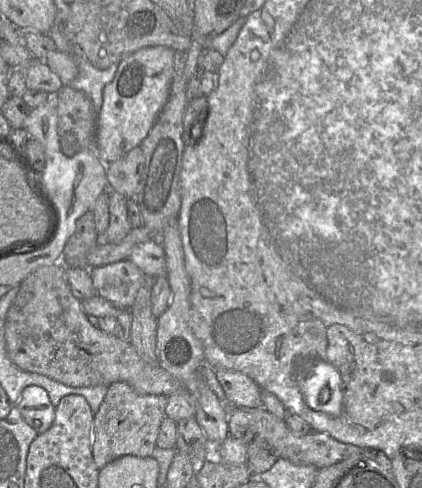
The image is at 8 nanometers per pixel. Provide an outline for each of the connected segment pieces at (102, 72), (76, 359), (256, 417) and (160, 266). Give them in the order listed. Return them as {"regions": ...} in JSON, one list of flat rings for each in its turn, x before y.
{"regions":[[[86,58,73,59,77,64,78,74,70,86,84,92,90,98,98,118,103,103,104,87,112,81,119,63,114,63,106,69,98,69]],[[61,262,52,264,50,266,40,267,31,274,29,274,19,285,19,292,8,309,4,326,5,346,7,355,11,362,21,370,47,376,57,382,60,382,70,387,91,387,98,385,104,385,108,387,109,385,115,382,126,382,139,394,154,394,165,396,169,396,175,392,185,390,184,384,180,380,173,377,162,367,160,367,159,365,151,365,146,363,138,355,136,349,131,344,131,342,122,340,114,335,106,334,91,324,91,322,88,319,88,315,82,308,82,300,76,298,71,292,70,286,66,280,66,268,67,267]],[[264,408,247,410,248,424,255,433,255,437,263,438,272,447,278,458,288,460,294,465,313,465,322,469,354,455,362,455,362,448,340,442,327,433,312,431,305,436,296,436,287,427,284,420,277,418]],[[151,239,135,245,128,257,146,276,167,276,167,264,159,239]]]}

